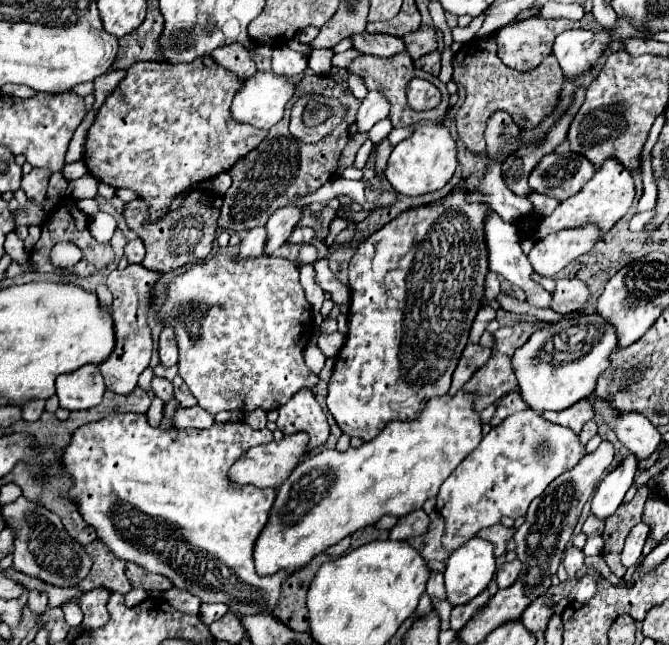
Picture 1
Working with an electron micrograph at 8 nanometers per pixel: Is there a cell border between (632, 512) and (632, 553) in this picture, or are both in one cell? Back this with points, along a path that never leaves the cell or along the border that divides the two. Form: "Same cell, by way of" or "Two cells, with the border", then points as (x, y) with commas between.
Two cells, with the border (627, 569), (621, 561), (626, 538), (634, 526), (643, 523)

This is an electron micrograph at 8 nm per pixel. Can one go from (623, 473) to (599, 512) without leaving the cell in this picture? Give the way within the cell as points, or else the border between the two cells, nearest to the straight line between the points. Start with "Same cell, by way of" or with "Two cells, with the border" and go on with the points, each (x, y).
Same cell, by way of (616, 494)

